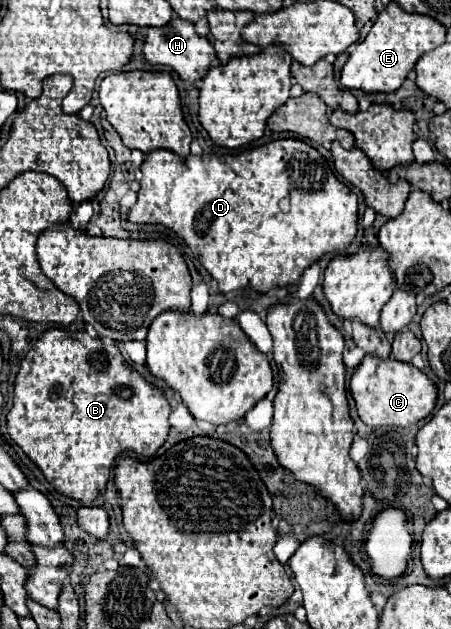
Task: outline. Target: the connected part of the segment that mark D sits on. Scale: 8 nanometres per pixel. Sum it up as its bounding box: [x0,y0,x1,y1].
[129,138,357,294]

